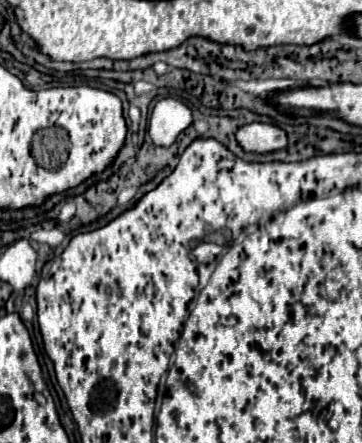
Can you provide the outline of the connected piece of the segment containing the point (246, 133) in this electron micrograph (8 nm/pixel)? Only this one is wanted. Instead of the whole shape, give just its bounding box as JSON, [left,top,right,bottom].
[236,123,288,153]

